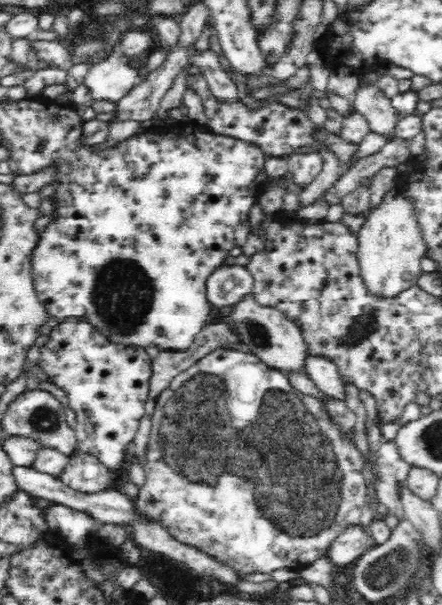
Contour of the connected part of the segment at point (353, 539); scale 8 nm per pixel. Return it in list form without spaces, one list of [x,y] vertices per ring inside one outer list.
[[[360,523],[351,524],[346,526],[342,534],[332,543],[328,553],[332,553],[334,564],[342,567],[350,564],[374,543],[374,537],[366,527]]]

